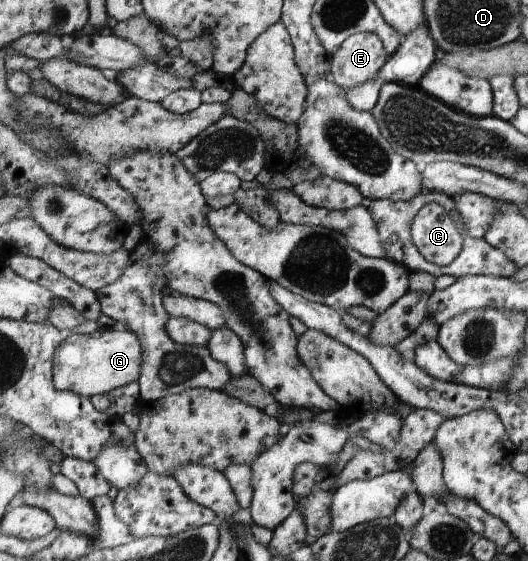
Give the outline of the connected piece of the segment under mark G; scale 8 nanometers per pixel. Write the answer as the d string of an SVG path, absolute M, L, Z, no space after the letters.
M93 327L88 333L67 334L54 355L54 380L58 390L72 391L88 398L139 381L144 369L144 347L135 332Z

